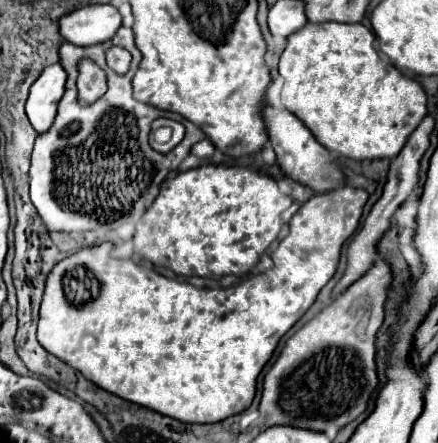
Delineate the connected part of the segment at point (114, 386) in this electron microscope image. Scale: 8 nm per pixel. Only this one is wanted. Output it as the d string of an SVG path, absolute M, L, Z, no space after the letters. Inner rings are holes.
M354 187L315 195L289 221L289 235L271 257L273 267L228 288L197 288L187 281L165 277L153 268L141 267L131 259L115 259L111 257L111 241L85 247L59 261L47 275L37 339L51 355L81 371L101 389L183 423L217 423L243 413L255 397L257 375L271 359L279 339L303 317L317 293L335 275L343 243L357 231L367 199L369 193L365 189ZM81 265L93 271L99 283L95 297L73 297L61 285L63 281L71 281L73 271Z

